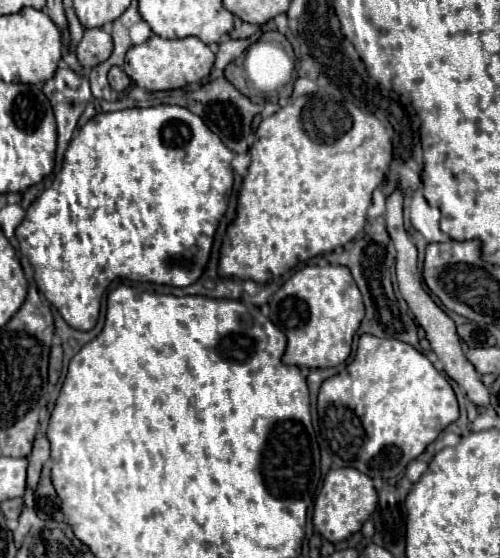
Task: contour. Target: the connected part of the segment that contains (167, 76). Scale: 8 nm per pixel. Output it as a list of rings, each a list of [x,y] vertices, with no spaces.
[[[151,36],[147,42],[129,48],[123,70],[133,80],[135,86],[147,92],[159,92],[159,90],[183,88],[187,84],[205,80],[213,68],[213,62],[215,62],[213,50],[195,36],[181,38],[181,40],[167,40],[161,36]]]

